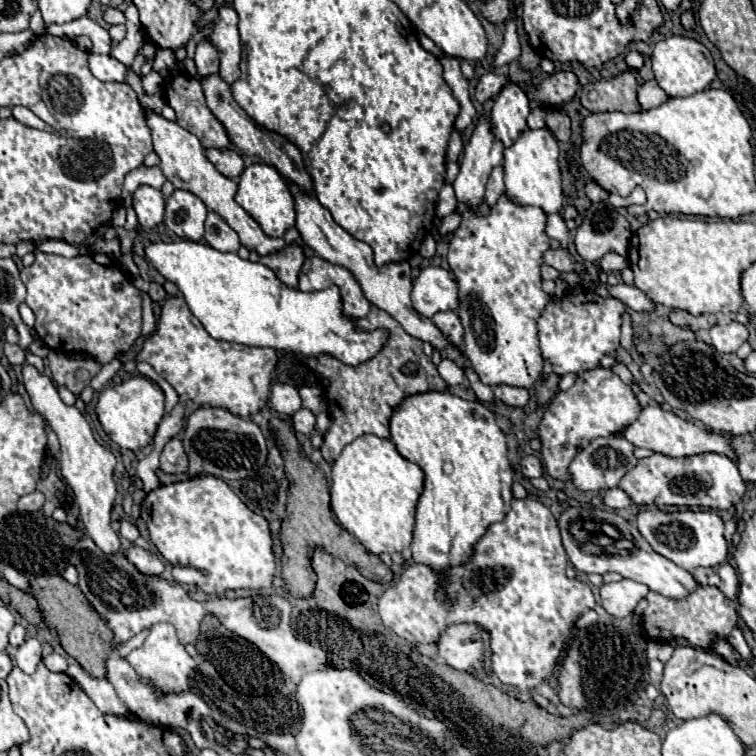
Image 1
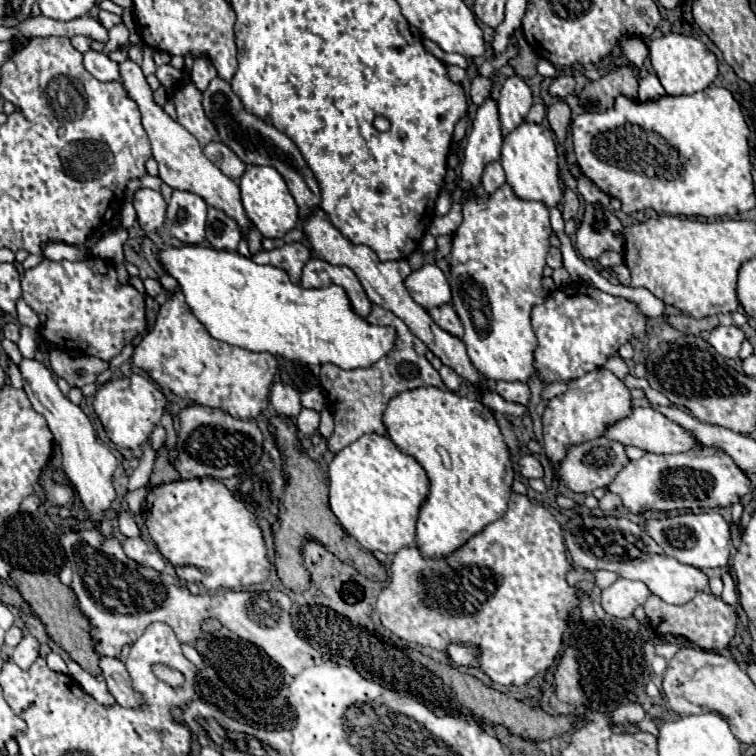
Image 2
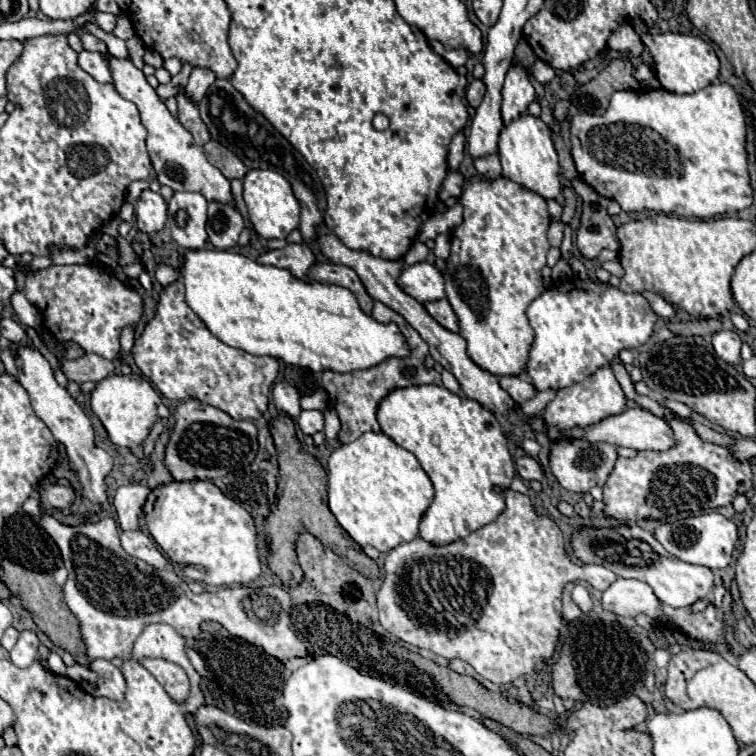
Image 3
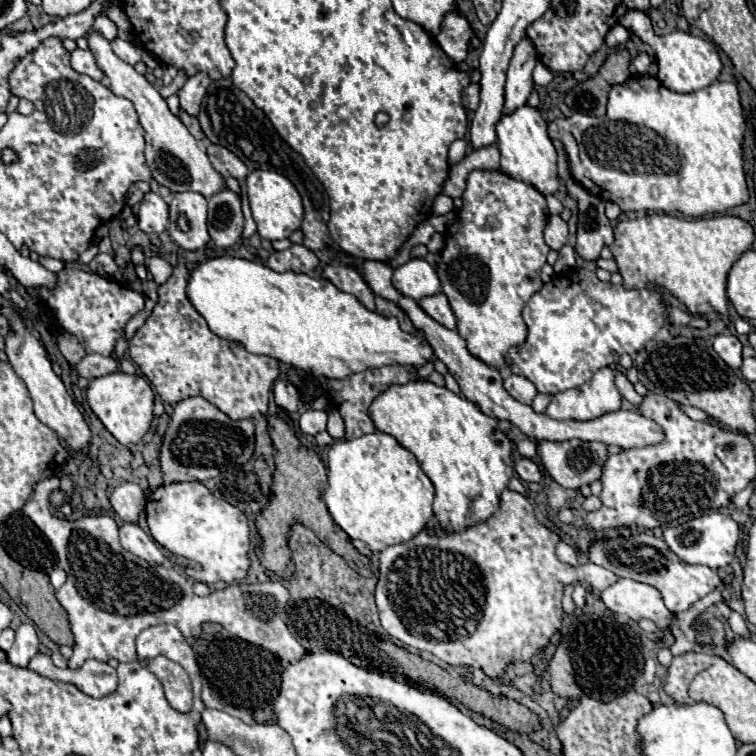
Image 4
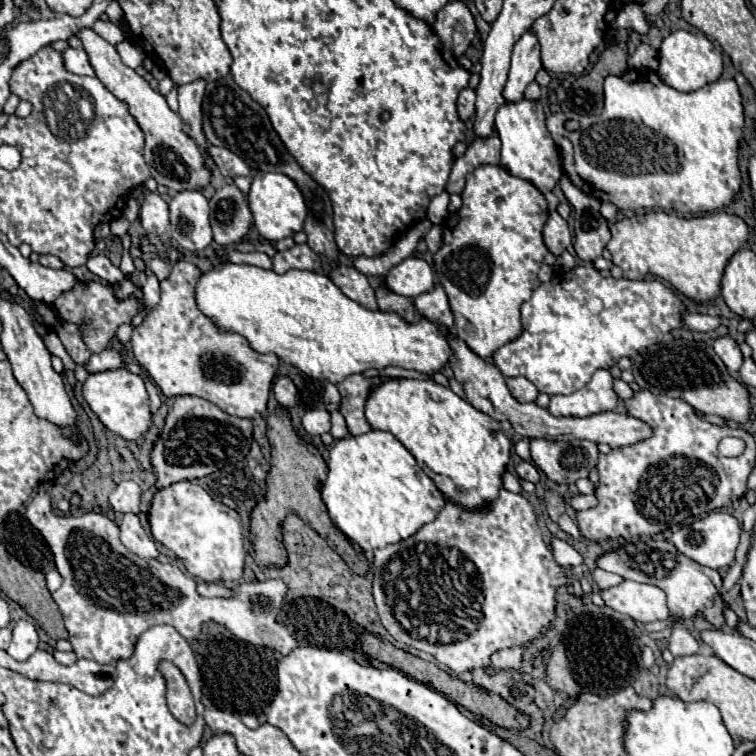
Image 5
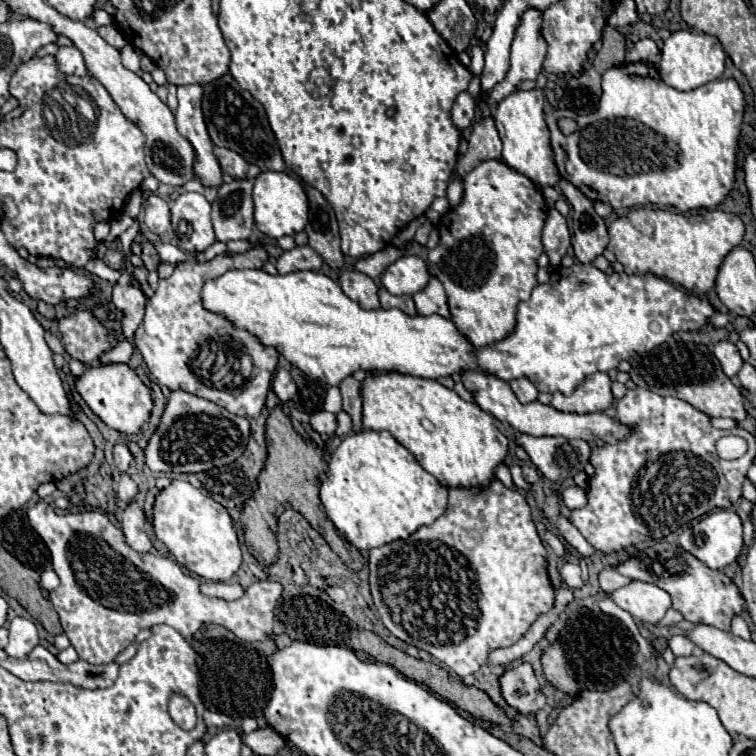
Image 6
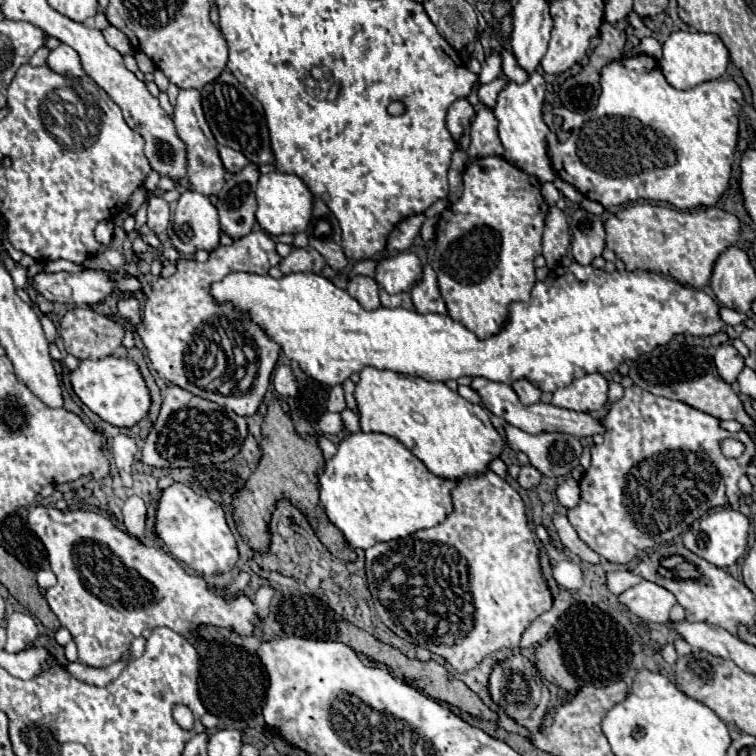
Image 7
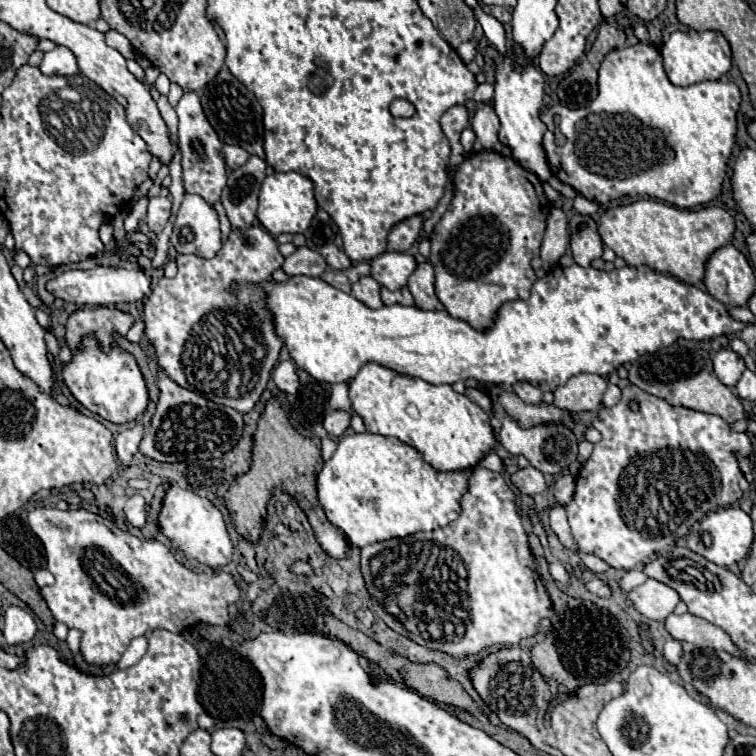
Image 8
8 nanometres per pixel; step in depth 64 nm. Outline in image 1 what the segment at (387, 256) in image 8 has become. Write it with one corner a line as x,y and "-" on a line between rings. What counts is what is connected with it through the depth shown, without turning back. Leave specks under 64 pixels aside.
426,266
414,280
412,305
424,318
432,318
436,312
458,310
458,284
452,274
438,266

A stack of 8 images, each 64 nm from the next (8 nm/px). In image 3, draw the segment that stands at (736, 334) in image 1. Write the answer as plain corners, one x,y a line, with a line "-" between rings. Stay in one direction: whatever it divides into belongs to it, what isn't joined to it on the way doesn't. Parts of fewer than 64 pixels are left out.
720,330
712,336
712,346
716,350
716,354
726,360
728,364
738,364
740,362
740,346
742,340
738,336
738,332
734,330

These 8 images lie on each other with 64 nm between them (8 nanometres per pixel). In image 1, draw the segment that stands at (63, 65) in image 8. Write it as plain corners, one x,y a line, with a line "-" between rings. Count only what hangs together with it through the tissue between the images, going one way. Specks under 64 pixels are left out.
90,54
88,58
90,70
98,80
108,80
108,82
124,82
128,66
118,62
112,56
106,54

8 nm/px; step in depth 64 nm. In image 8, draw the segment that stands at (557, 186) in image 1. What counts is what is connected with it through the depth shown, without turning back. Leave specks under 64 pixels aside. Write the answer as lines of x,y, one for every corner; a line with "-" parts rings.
488,48
490,58
496,64
496,94
494,94
494,112
500,118
498,138
502,144
510,146
512,158
530,172
536,174
540,180
548,180
552,170
546,160
546,152
542,148
542,136
546,132
544,122
540,120
540,108
544,98
544,74
532,64
524,66
524,74
518,74
512,68
512,58
504,58
496,52
496,48

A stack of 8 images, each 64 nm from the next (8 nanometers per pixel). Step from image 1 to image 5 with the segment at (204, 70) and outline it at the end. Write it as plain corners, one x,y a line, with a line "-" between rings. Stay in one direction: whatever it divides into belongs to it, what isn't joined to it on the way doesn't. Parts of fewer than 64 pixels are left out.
202,78
178,86
178,100
180,100
180,112
178,114
188,128
188,134
198,142
200,148
206,150
206,140
204,140
204,134
200,128
200,116
202,116
200,104
202,104
204,88
206,88
206,82

